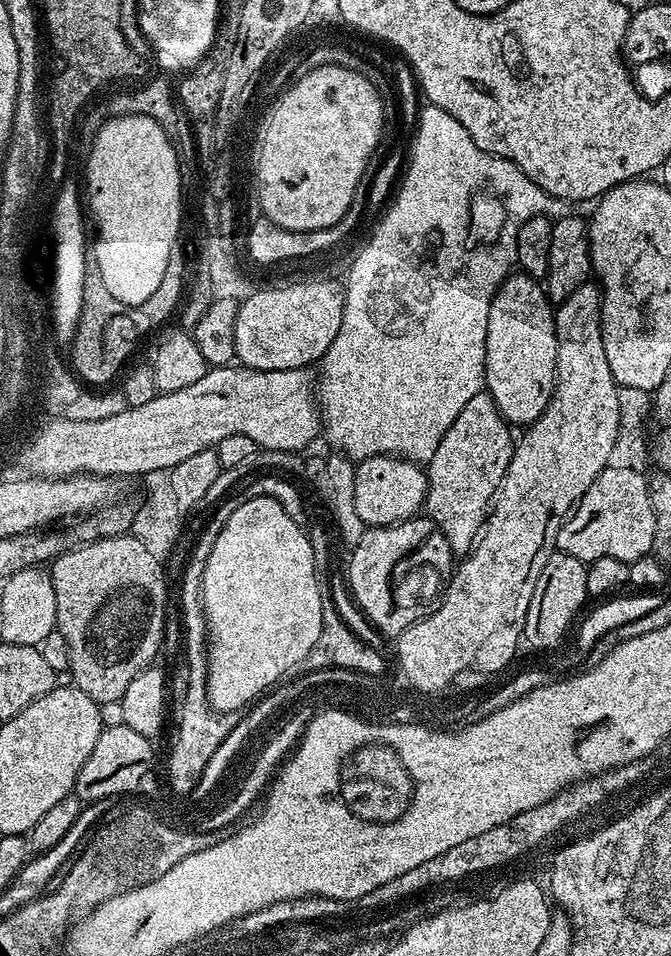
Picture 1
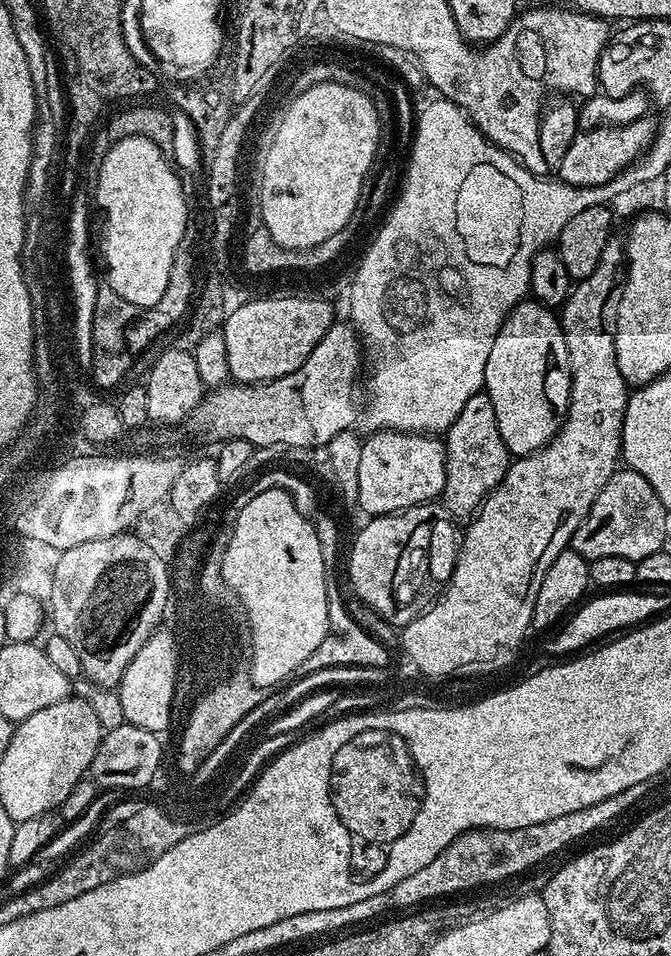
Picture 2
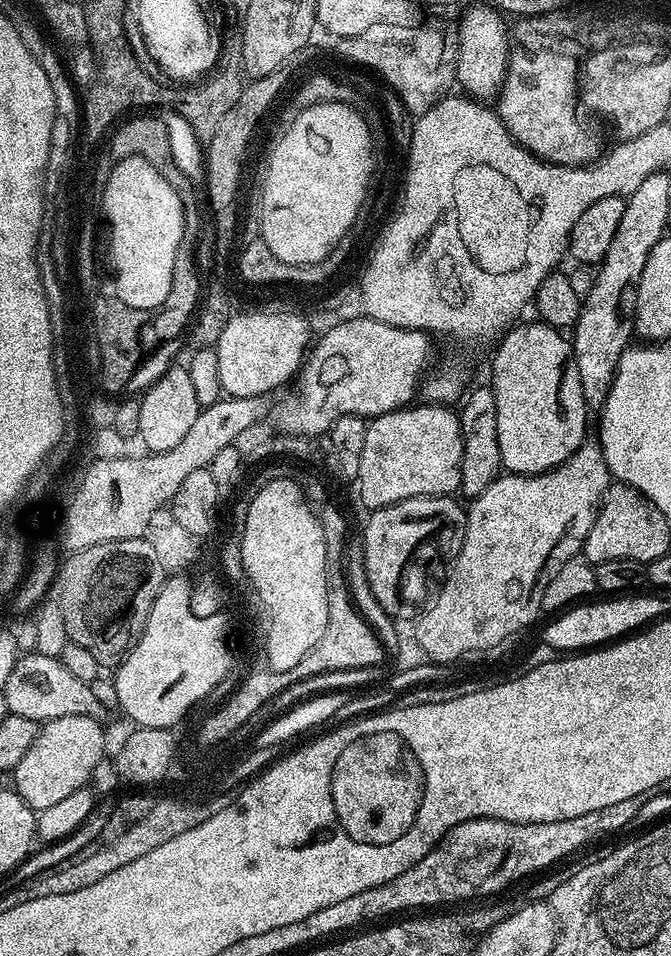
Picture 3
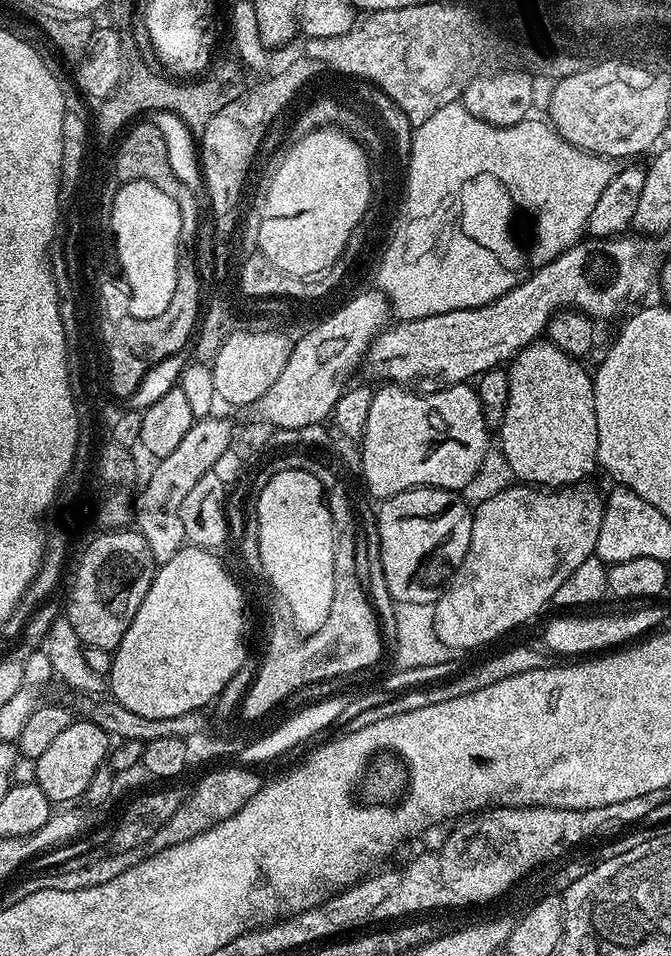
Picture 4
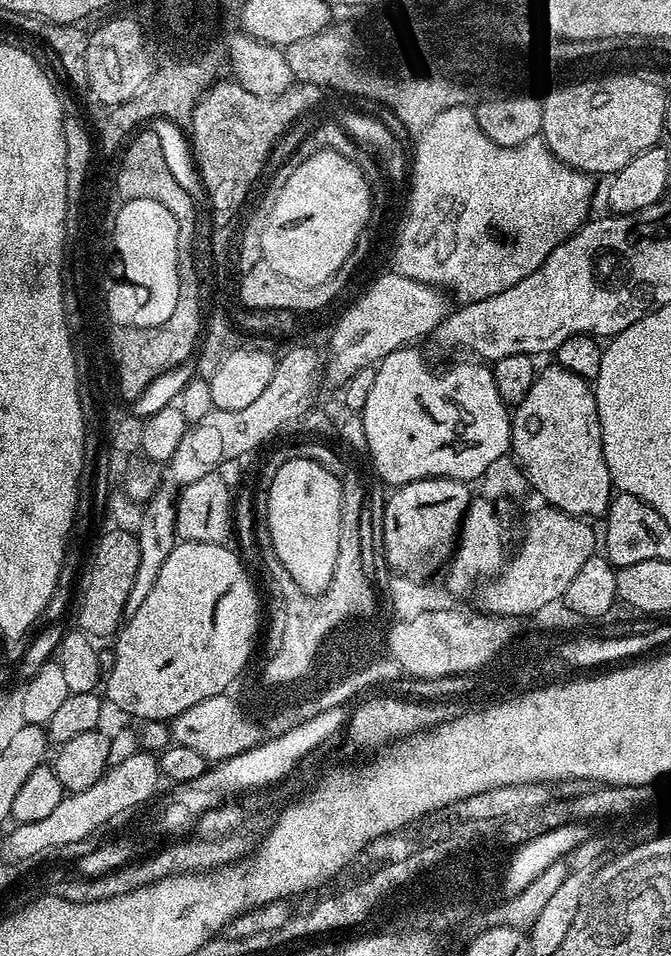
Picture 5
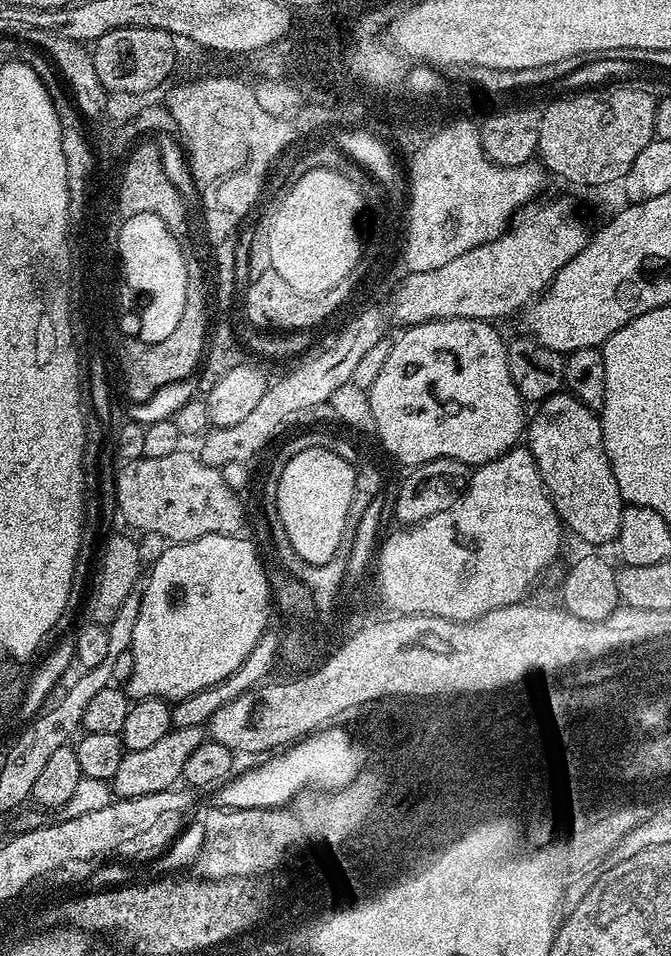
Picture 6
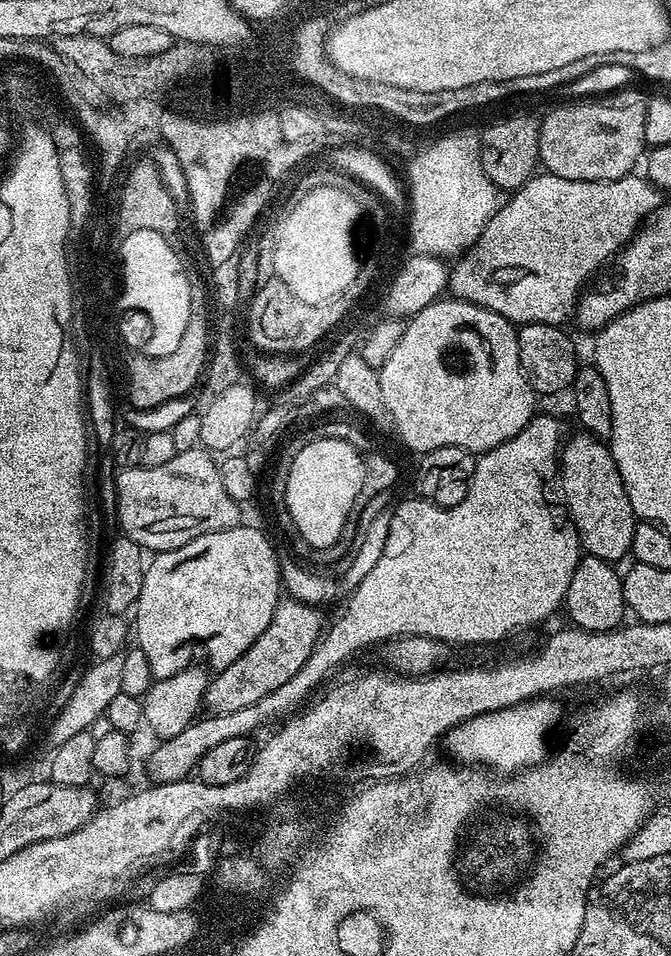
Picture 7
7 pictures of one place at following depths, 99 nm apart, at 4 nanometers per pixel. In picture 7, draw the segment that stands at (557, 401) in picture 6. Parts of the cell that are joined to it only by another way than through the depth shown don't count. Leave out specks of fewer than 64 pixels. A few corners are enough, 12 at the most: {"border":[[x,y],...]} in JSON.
{"border":[[605,441],[561,447],[558,487],[583,551],[617,562],[638,521]]}

